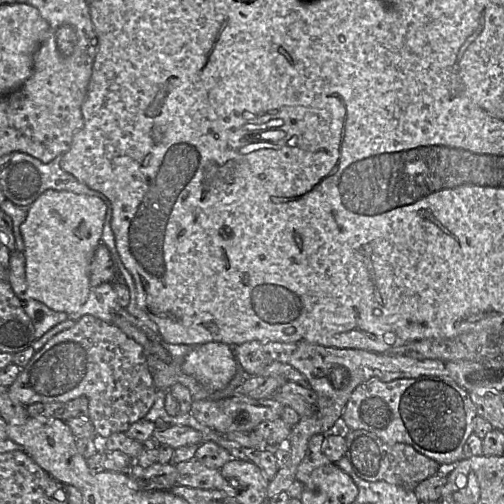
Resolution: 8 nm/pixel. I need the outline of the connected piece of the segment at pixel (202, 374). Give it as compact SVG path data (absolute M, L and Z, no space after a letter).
M222 342L194 346L184 356L180 368L207 391L224 389L239 371L234 349Z

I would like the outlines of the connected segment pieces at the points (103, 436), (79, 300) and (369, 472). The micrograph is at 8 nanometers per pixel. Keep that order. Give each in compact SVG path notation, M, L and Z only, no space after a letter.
M92 315L82 316L73 327L53 336L8 388L11 400L24 407L86 397L89 420L100 444L114 433L125 433L133 423L143 420L154 405L156 392L144 348L115 325Z
M48 189L28 208L27 217L20 226L25 249L26 281L29 295L56 312L76 312L87 301L90 286L90 263L101 244L107 207L97 196Z
M365 430L351 431L345 439L345 456L350 460L355 472L369 482L385 481L413 490L420 482L443 471L439 463L419 453L412 446L403 443L388 444L374 433Z

